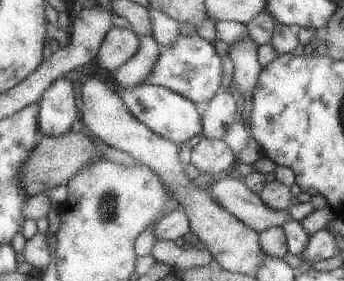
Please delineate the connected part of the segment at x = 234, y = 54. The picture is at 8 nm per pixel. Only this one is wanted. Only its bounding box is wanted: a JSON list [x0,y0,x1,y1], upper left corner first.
[229,36,261,99]

